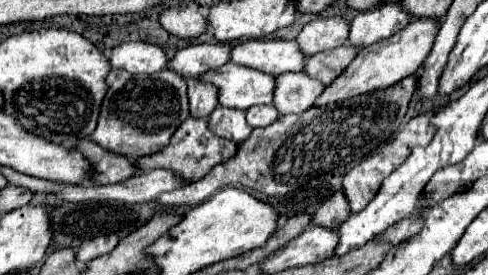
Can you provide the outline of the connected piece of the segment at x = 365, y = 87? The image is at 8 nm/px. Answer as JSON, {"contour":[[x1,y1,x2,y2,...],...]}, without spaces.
{"contour":[[415,18,409,24,409,28,403,28,401,32,393,34,391,38,363,48,357,54,357,58,349,64,349,68,325,88,325,92,317,98,315,106,339,102,339,100,353,98,353,96,373,92,373,90,381,90,381,88,389,88,389,86,401,82,403,78,415,74,435,42,435,36,439,32,439,24,441,24,439,18]]}

